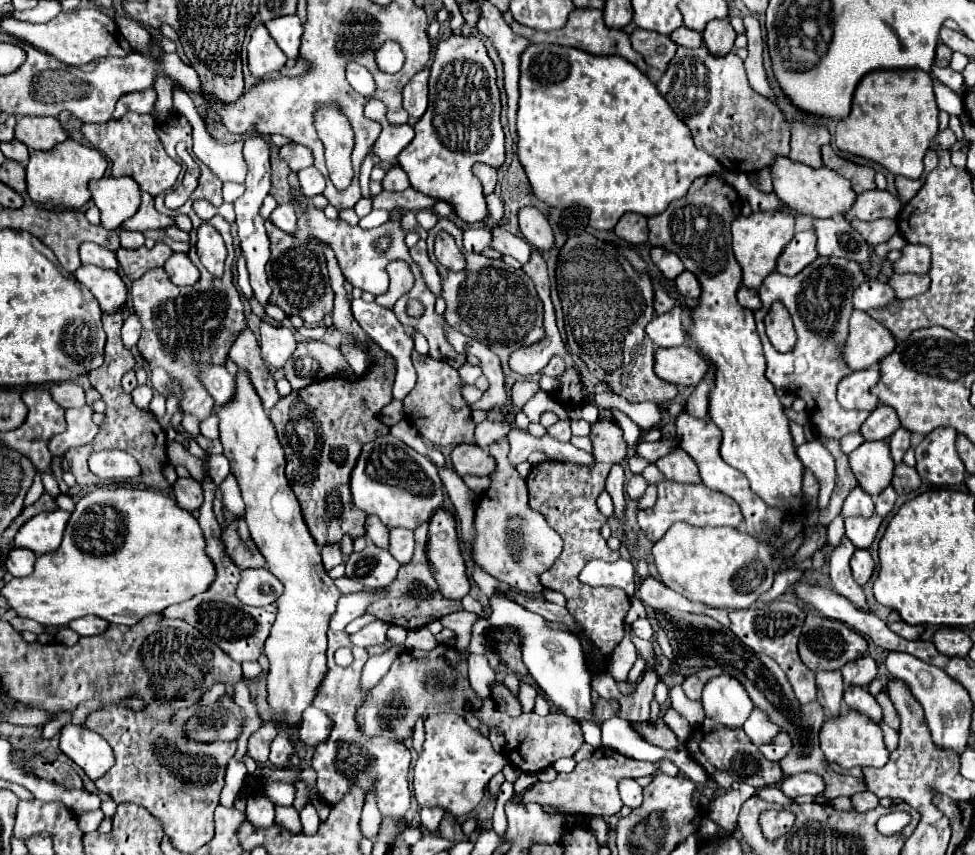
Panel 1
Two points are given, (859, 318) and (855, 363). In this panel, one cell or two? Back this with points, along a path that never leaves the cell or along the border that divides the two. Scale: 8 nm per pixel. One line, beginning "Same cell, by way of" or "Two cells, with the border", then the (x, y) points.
Same cell, by way of (854, 341)

